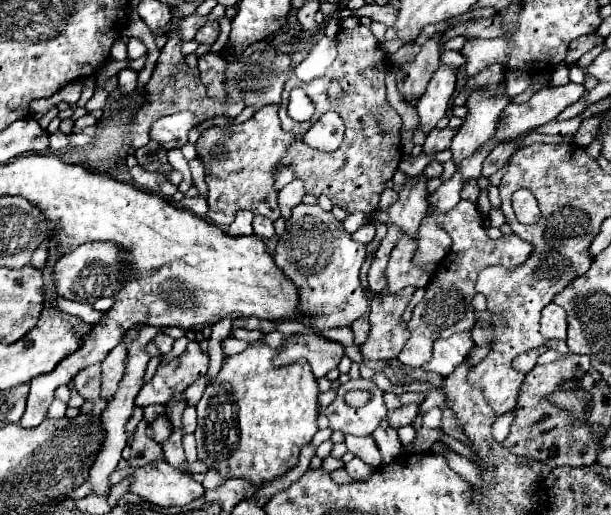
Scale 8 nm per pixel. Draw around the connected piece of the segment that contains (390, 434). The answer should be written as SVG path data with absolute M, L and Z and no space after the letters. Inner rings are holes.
M383 420L381 426L375 428L373 438L381 450L381 464L391 464L401 454L401 442L397 438L397 430L389 428L387 420Z

